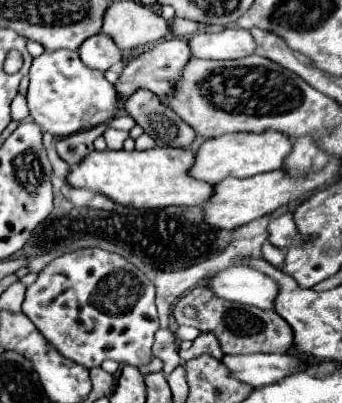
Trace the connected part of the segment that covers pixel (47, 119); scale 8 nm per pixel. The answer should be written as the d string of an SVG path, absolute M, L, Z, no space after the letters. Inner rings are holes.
M73 50L43 52L33 60L29 78L31 82L27 90L27 102L31 118L41 126L43 132L67 136L77 130L87 130L97 124L111 122L115 118L119 100L113 84L105 80L103 72L87 68L79 54ZM85 116L89 116L89 120L85 120Z

